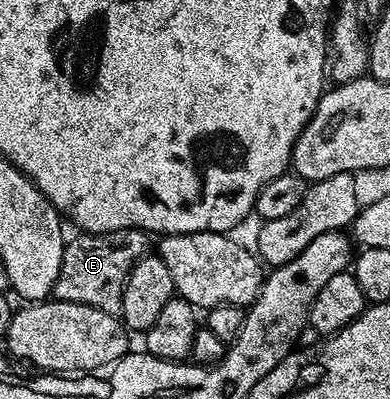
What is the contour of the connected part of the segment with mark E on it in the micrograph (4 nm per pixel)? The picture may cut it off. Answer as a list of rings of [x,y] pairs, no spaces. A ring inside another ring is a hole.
[[[117,230],[111,234],[82,232],[77,236],[79,238],[66,242],[66,251],[60,264],[60,276],[56,276],[53,297],[60,302],[88,304],[92,308],[100,308],[100,312],[121,315],[126,278],[135,262],[151,253],[151,239],[145,230]]]

